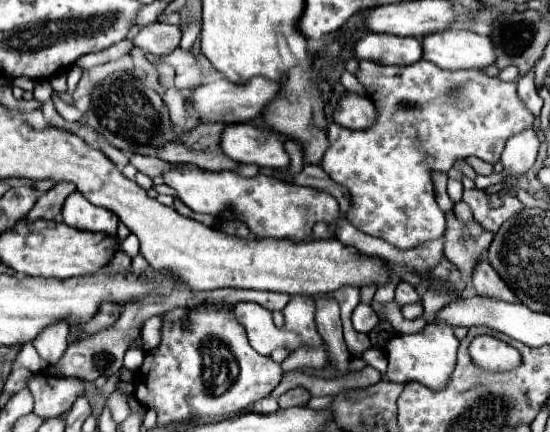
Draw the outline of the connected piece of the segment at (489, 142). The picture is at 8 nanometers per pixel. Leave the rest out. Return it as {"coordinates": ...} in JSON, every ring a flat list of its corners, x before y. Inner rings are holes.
{"coordinates":[[360,60,358,80,372,98,378,120,368,130,344,130,330,124,330,146,324,152,320,166,338,184,350,192,352,208,346,218,364,234,382,238,388,244,410,250,444,234,444,214,436,204,436,192,430,182,432,170,450,170,456,158,476,156,488,164,496,164,510,136,532,128,534,116,522,106,514,82,488,78,482,70,442,70,428,60,410,66,384,66,370,60]]}

